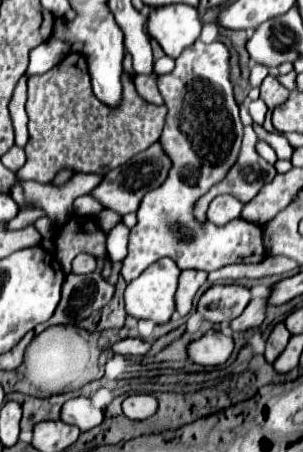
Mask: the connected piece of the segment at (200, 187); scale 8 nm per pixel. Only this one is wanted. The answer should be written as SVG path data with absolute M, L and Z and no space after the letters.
M194 41L190 49L182 51L182 57L176 57L176 67L170 73L158 75L158 91L168 107L166 125L158 143L170 157L172 167L166 181L158 189L150 189L138 207L138 223L130 229L128 255L122 261L124 279L136 279L150 263L162 257L174 259L180 269L202 271L214 271L230 263L262 261L266 249L258 225L234 219L218 227L210 221L198 223L192 215L194 201L228 173L240 153L242 123L232 95L228 47L220 41L208 45Z

